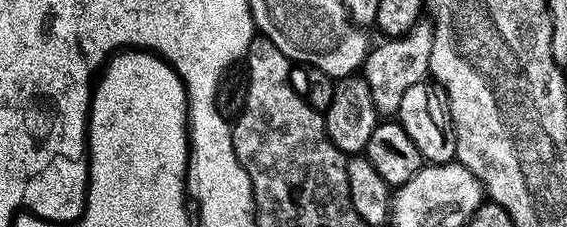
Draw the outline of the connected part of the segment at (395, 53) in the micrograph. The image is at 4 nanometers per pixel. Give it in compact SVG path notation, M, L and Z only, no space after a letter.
M420 20L401 37L392 37L383 44L368 51L361 65L361 74L373 94L376 111L383 116L398 113L401 100L406 90L422 83L430 73L429 55L432 54L432 30L434 25L427 20Z

